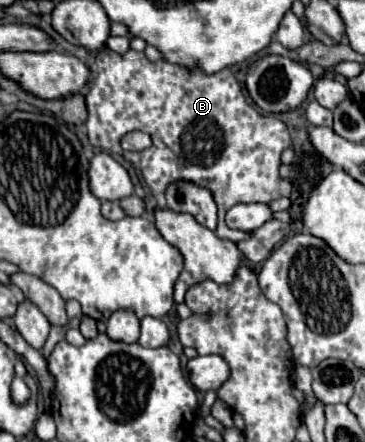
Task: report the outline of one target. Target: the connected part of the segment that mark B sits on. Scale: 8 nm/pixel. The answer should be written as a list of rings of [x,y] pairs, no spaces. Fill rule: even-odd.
[[[109,47],[101,49],[97,55],[97,73],[89,81],[89,91],[85,95],[87,101],[87,135],[91,145],[101,147],[105,151],[121,153],[127,161],[131,161],[143,175],[147,187],[153,195],[165,193],[167,185],[177,179],[189,179],[201,187],[213,191],[217,207],[219,207],[219,225],[217,235],[229,241],[249,239],[251,233],[235,231],[225,225],[225,213],[237,203],[271,203],[279,197],[289,197],[293,187],[287,177],[279,175],[281,153],[291,145],[291,137],[287,125],[273,117],[259,113],[255,107],[247,103],[243,83],[231,73],[231,69],[223,69],[219,73],[207,75],[201,67],[187,69],[167,59],[149,61],[145,53],[129,49],[127,53],[115,53]],[[129,131],[145,131],[151,135],[153,145],[145,151],[131,153],[121,149],[121,137]]]

